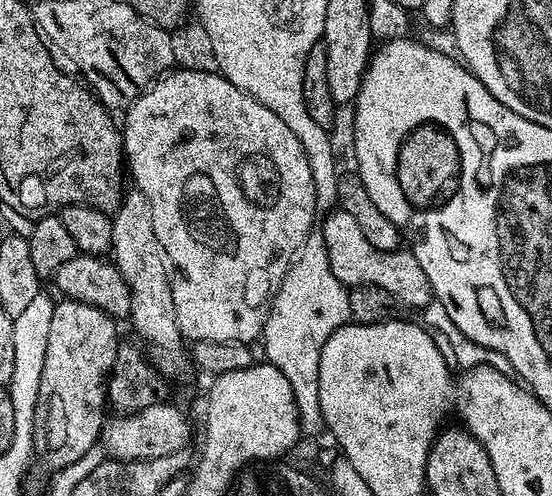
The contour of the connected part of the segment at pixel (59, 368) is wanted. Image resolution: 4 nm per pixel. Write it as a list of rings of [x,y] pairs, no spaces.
[[[65,297],[56,302],[54,320],[50,320],[50,336],[46,336],[46,364],[42,364],[42,384],[38,384],[36,405],[36,448],[37,455],[48,453],[56,457],[56,470],[74,464],[74,460],[89,457],[92,445],[100,442],[100,432],[106,421],[106,399],[108,396],[108,375],[122,341],[116,331],[117,319],[104,310],[76,299]]]

